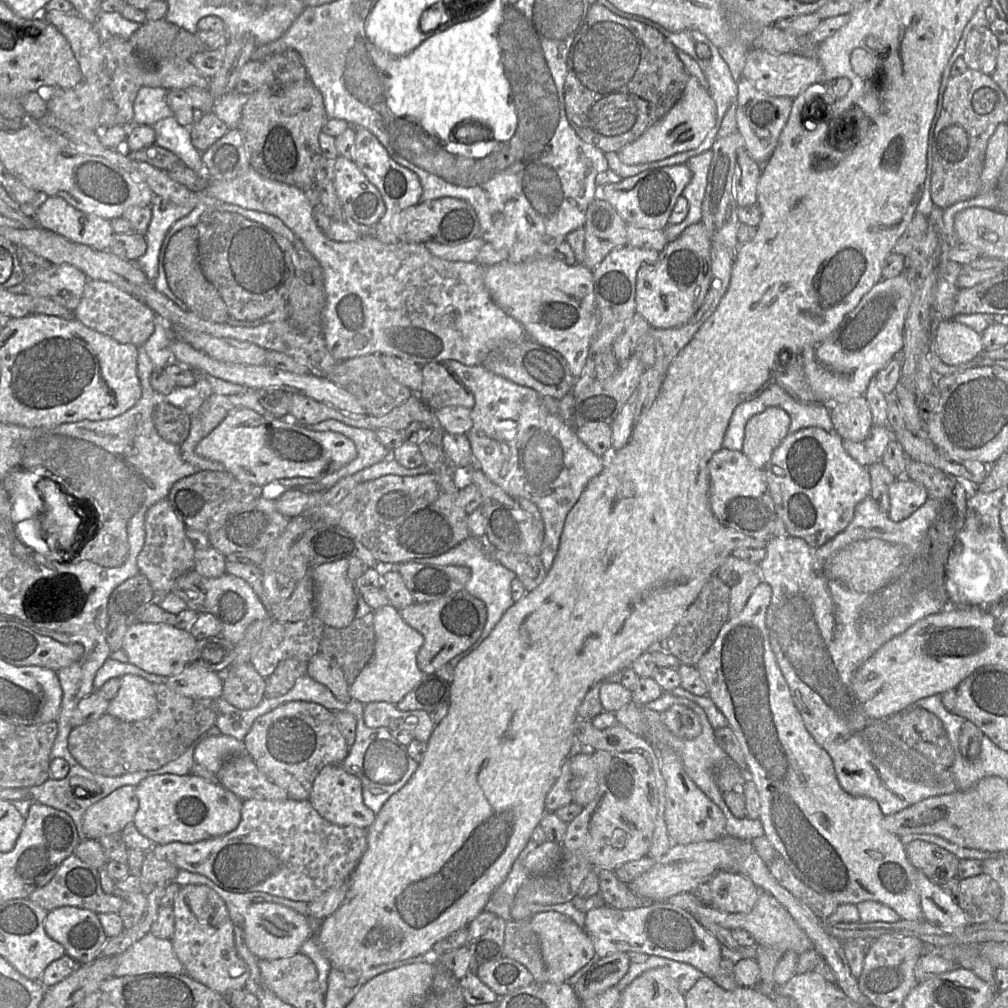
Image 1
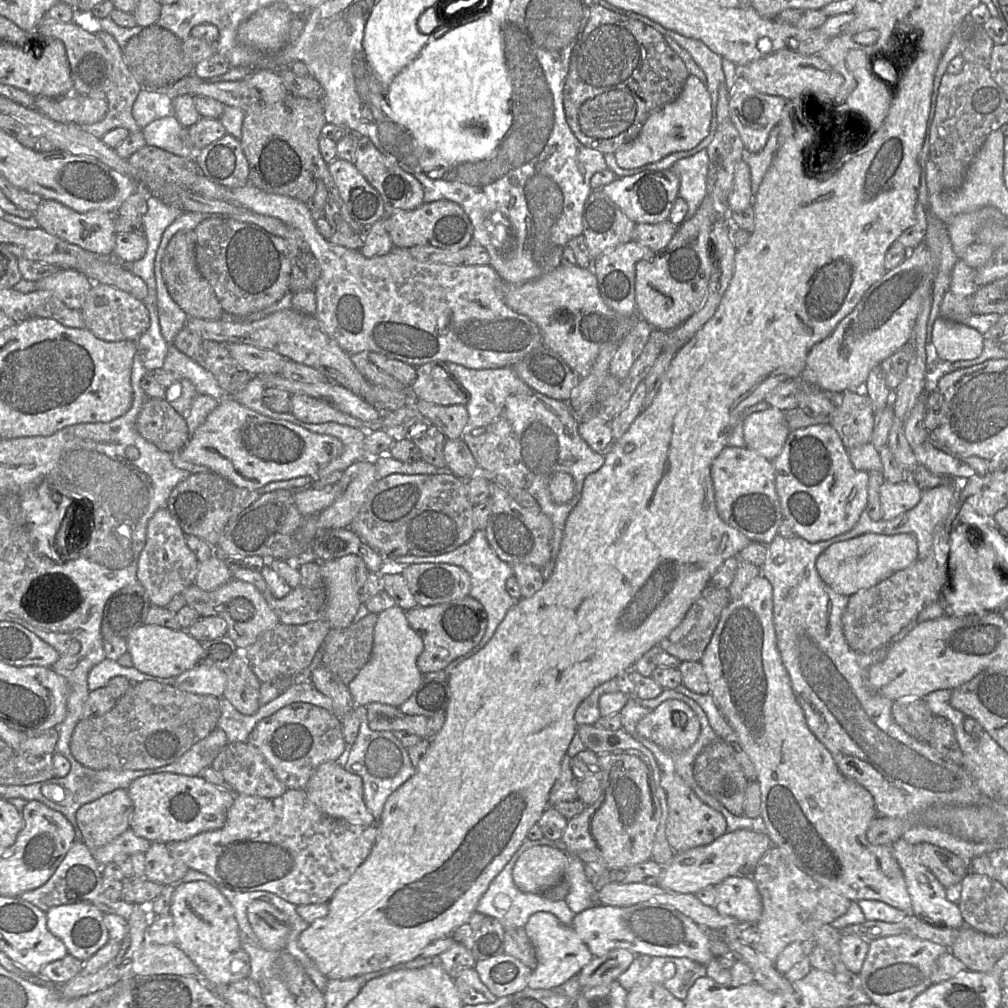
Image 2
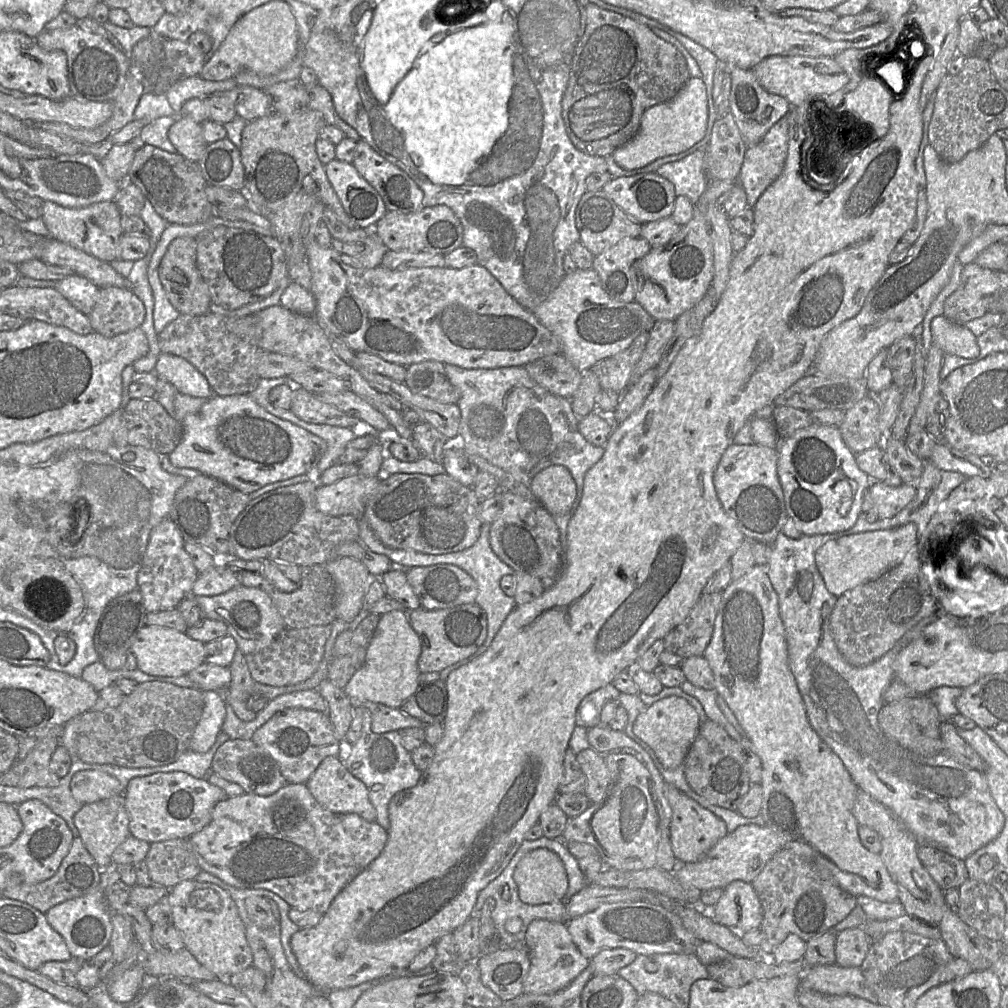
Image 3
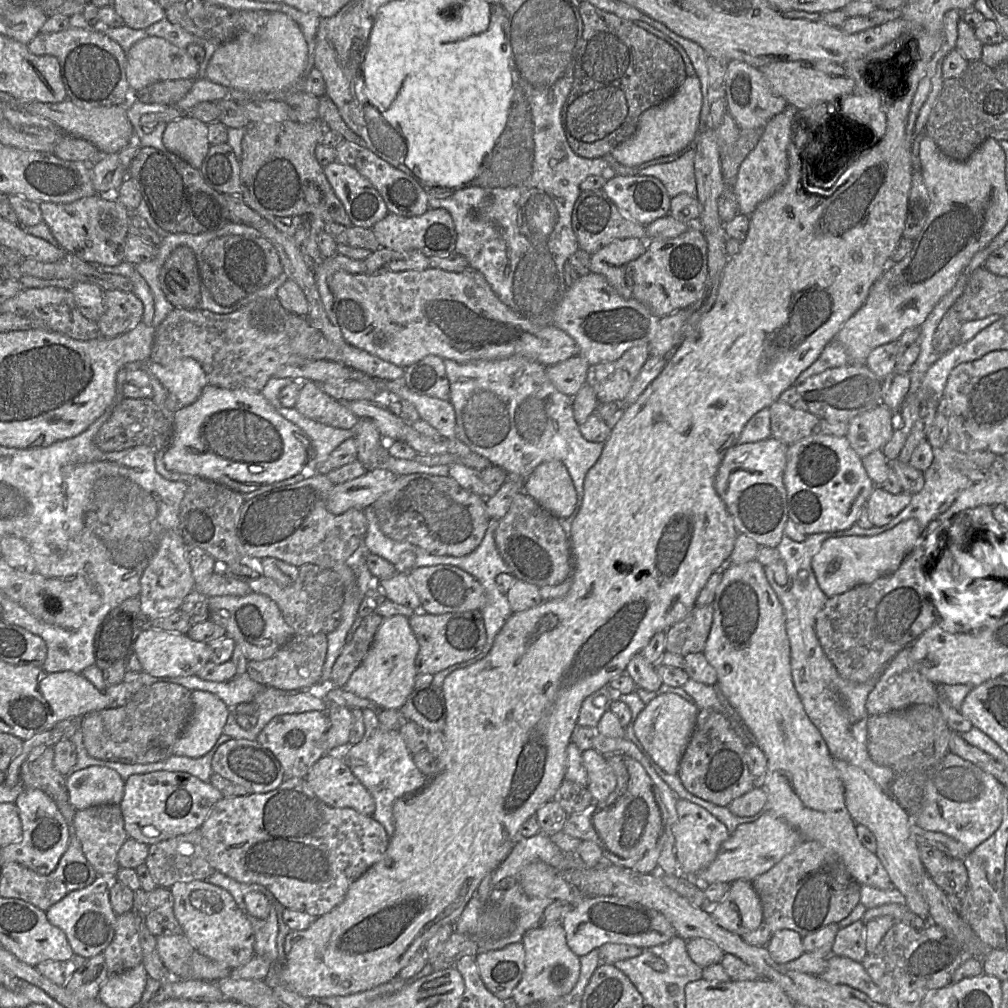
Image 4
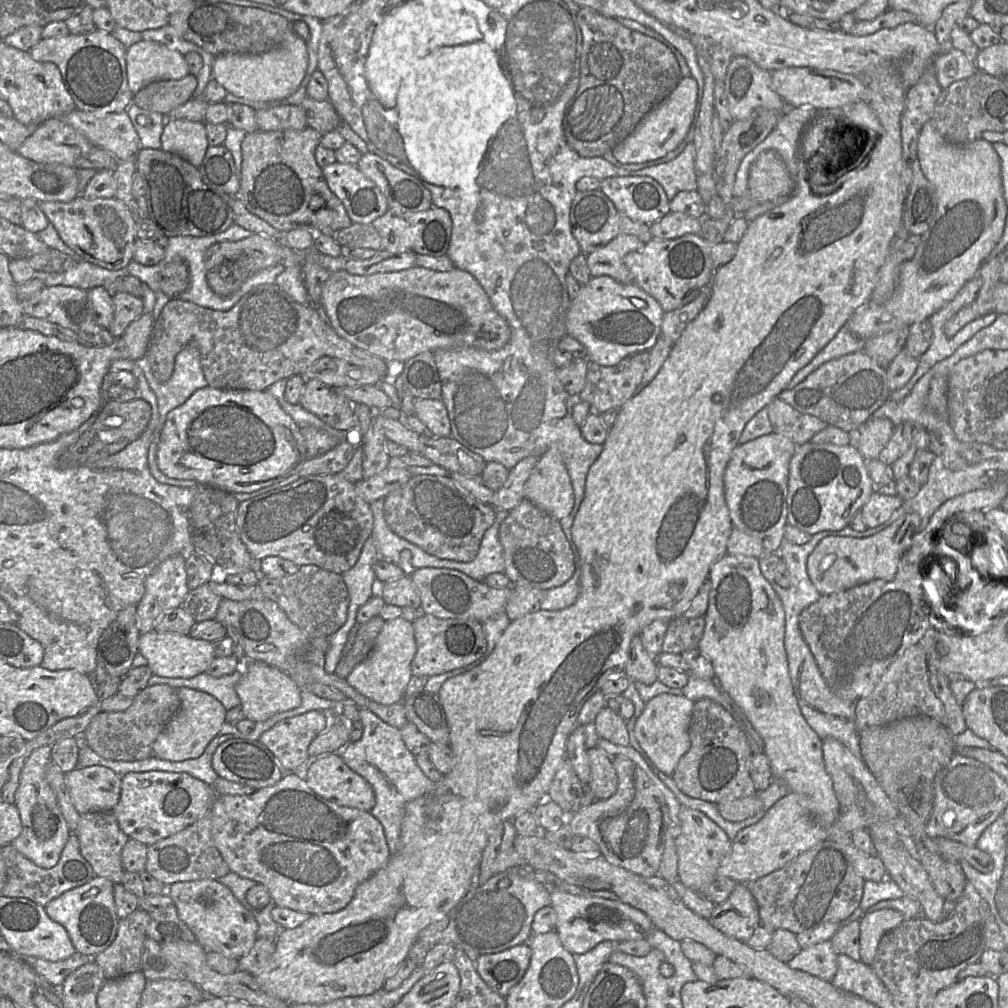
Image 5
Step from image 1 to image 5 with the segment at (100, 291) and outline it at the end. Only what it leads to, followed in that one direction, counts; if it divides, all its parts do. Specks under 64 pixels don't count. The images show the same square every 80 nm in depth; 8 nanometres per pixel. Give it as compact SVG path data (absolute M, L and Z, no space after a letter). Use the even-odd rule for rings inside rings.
M126 292L111 293L114 304L114 318L107 330L116 339L128 325L143 314L144 305L140 297Z

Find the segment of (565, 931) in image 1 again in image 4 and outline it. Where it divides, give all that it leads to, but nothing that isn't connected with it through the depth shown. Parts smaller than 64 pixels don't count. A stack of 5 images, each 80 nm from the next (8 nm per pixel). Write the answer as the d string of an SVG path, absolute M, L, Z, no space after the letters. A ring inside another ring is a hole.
M534 927L525 933L521 943L525 948L525 971L512 992L511 1003L523 1007L533 1003L554 1001L570 993L580 976L580 957L568 947L563 927Z

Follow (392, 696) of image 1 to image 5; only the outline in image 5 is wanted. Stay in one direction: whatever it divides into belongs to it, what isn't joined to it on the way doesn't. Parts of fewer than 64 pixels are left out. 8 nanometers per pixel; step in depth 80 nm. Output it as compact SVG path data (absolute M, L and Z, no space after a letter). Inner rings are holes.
M402 617L385 621L372 650L346 677L347 683L361 695L382 705L401 703L412 677L411 663L417 646L412 623Z

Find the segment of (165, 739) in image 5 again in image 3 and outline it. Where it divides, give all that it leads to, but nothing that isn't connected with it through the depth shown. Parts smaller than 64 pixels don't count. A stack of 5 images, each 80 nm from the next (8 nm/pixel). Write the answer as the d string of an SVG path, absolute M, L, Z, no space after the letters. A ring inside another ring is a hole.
M203 691L204 707L189 743L189 749L207 752L216 741L226 716L226 702L219 691Z

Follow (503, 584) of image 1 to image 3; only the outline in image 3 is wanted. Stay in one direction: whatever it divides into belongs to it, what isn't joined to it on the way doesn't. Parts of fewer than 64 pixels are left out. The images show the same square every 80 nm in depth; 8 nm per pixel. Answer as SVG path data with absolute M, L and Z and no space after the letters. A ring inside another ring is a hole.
M364 516L358 519L359 540L363 546L371 552L386 556L393 564L403 566L404 570L412 567L431 566L436 564L453 564L467 572L476 582L478 594L475 602L485 611L487 616L487 636L483 644L473 653L473 659L481 656L490 646L494 636L500 629L502 623L513 610L516 603L513 597L507 596L500 587L500 579L504 575L513 575L514 570L503 562L492 550L489 540L490 524L482 524L477 541L469 548L458 552L441 555L429 555L413 550L392 549L385 546L372 532Z

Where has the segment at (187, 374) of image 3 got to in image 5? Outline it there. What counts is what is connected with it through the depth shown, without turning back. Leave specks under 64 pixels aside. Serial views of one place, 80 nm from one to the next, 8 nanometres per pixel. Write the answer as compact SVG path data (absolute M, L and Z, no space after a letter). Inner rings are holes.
M193 344L186 345L175 357L174 371L163 383L156 380L146 354L135 360L142 370L146 381L154 392L159 412L159 423L164 425L167 414L185 403L198 389L208 385L198 348Z

